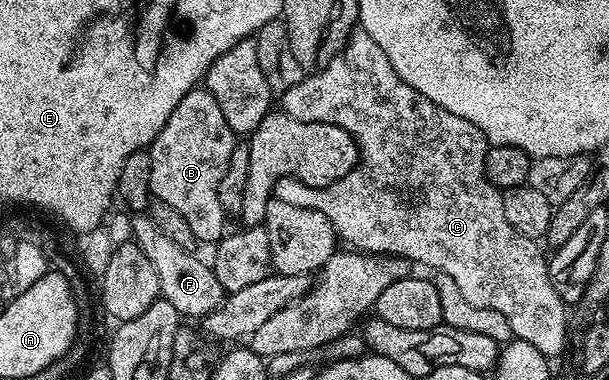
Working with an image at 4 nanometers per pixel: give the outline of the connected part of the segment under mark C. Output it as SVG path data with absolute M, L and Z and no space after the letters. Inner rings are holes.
M359 28L353 30L348 38L348 43L344 45L344 50L338 52L338 56L334 56L334 60L330 60L315 72L309 73L298 84L294 84L294 88L290 88L282 95L282 102L284 102L282 103L284 113L294 116L294 120L334 124L338 128L346 128L346 132L350 132L350 136L360 149L360 164L338 183L338 188L317 189L315 191L316 198L303 198L300 195L309 193L310 187L296 176L278 180L278 184L274 184L272 189L272 197L281 198L285 204L294 204L294 208L314 208L322 211L327 211L328 205L333 201L330 217L339 237L343 241L345 238L348 241L345 243L351 249L366 254L393 254L396 258L407 258L412 264L421 262L422 265L429 266L432 272L450 276L456 281L458 289L461 290L462 296L469 304L475 304L478 308L494 308L498 312L502 312L502 316L506 316L507 322L510 323L513 335L519 341L534 344L534 348L538 348L538 352L542 352L550 360L555 359L555 354L563 352L564 341L568 338L568 330L563 326L563 310L566 310L566 304L560 299L558 292L554 292L554 284L548 275L548 258L540 251L541 243L537 239L528 238L522 232L518 232L518 228L514 228L514 224L510 224L510 220L506 220L506 208L502 208L504 195L497 190L494 184L490 184L490 180L486 176L484 161L490 143L487 136L477 126L470 124L470 120L462 120L462 116L454 116L454 112L446 112L438 104L426 100L426 96L422 96L417 90L410 88L410 84L406 84L406 80L402 80L398 76L398 72L394 72L394 64L390 64L386 52L382 52L382 48L378 48L378 44L374 44L374 40L370 40L368 33Z

